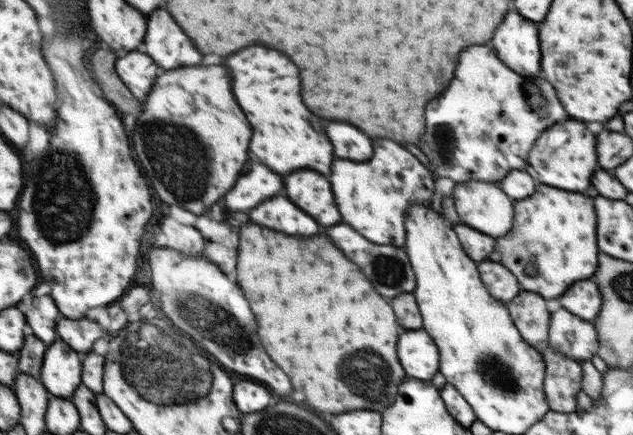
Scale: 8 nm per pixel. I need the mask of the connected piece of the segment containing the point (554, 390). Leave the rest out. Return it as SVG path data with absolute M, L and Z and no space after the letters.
M543 345L543 351L548 363L546 391L550 409L561 413L576 412L583 375L579 359L571 359L547 345Z

